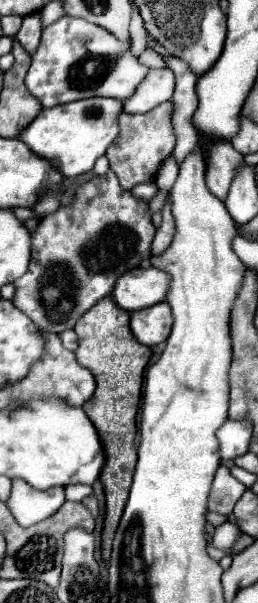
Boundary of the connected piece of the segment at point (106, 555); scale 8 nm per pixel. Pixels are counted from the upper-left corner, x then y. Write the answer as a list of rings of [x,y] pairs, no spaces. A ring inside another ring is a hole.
[[[112,298],[100,300],[94,308],[90,308],[74,326],[80,338],[80,346],[76,350],[76,360],[80,366],[88,368],[94,374],[96,390],[88,402],[84,402],[84,412],[92,420],[102,440],[106,452],[106,464],[100,472],[100,482],[104,484],[106,494],[106,518],[102,528],[102,560],[110,562],[110,550],[114,532],[120,524],[122,510],[128,500],[134,466],[136,466],[136,412],[142,390],[142,372],[150,360],[150,348],[136,342],[130,332],[130,314],[122,308],[116,308]]]

